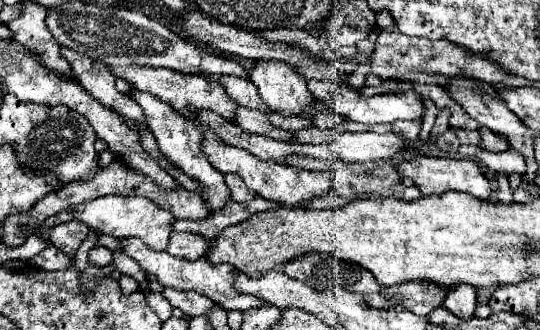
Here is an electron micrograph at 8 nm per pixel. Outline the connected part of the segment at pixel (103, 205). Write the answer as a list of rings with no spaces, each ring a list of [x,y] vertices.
[[[107,195],[107,197],[99,197],[95,201],[77,205],[73,209],[75,209],[75,221],[85,223],[89,227],[95,227],[99,233],[113,235],[117,239],[139,237],[155,251],[167,249],[167,243],[169,243],[169,237],[173,231],[173,223],[175,223],[175,217],[171,215],[171,211],[155,207],[155,203],[151,203],[149,199],[141,199],[141,197]]]

